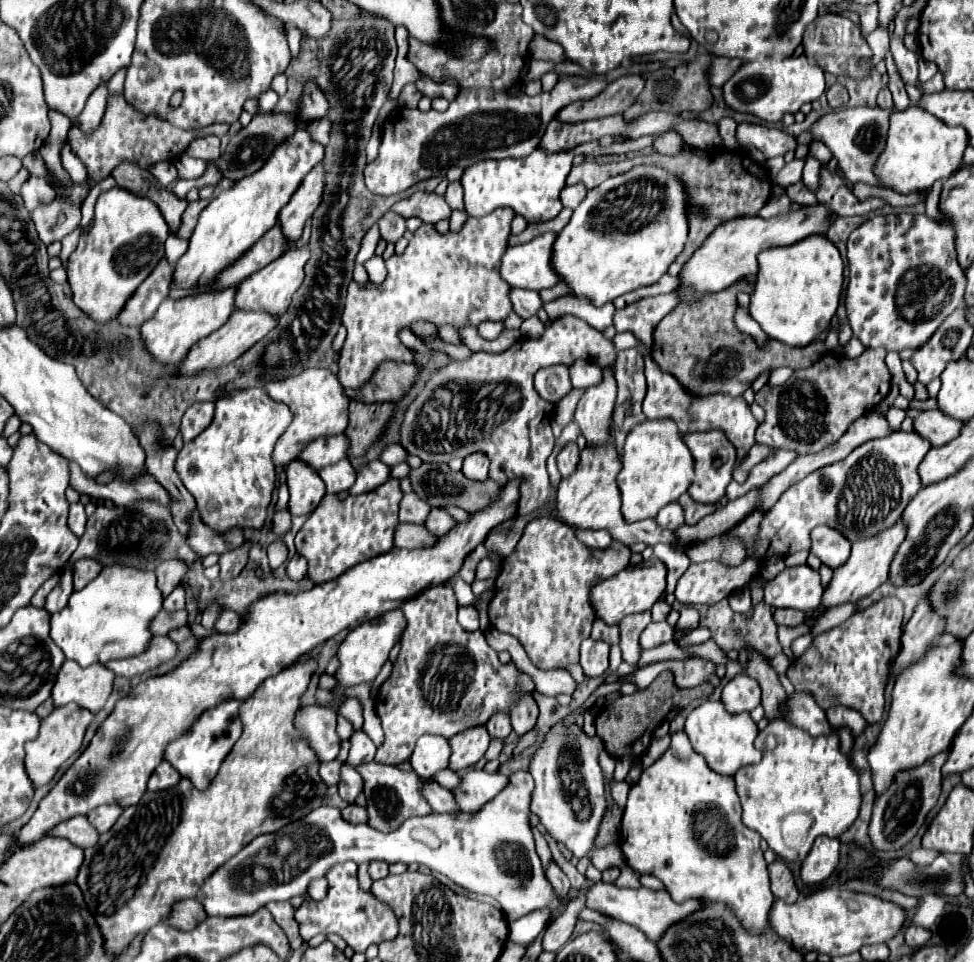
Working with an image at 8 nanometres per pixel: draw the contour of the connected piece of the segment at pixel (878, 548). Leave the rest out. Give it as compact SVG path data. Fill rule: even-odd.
M899 521L897 525L893 525L887 531L881 531L875 537L855 541L853 549L851 549L851 557L847 559L847 563L843 563L841 567L833 569L833 579L825 587L823 597L821 597L821 607L831 609L831 607L843 605L843 603L857 603L857 601L865 599L867 595L871 595L879 585L883 585L887 581L889 563L891 563L897 547L901 545L903 539L905 539L905 527Z

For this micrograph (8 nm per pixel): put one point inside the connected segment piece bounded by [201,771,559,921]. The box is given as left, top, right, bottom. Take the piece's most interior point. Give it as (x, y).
(491, 852)

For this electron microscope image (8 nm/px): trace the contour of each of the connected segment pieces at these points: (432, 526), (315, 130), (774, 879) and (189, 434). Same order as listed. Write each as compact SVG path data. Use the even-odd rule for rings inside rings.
M431 509L425 527L433 533L433 535L447 535L447 531L451 531L451 527L455 527L455 519L445 511L445 509Z
M317 119L317 121L309 121L309 123L307 123L309 135L311 135L315 141L319 141L321 145L327 145L329 129L331 129L331 123L329 123L327 119Z
M775 861L769 865L769 877L771 877L771 891L777 899L783 899L785 903L795 903L799 897L795 879L791 869L783 861Z
M209 401L209 403L195 403L185 411L181 421L181 435L185 443L193 441L195 437L199 437L199 433L203 433L209 427L209 423L213 421L213 409L215 403Z

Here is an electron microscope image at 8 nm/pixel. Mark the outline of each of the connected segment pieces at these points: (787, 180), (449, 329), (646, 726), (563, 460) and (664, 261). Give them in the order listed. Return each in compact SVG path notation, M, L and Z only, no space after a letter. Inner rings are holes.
M807 157L793 159L791 163L787 163L773 181L779 183L779 185L783 185L783 187L791 185L793 181L799 181L799 179L801 179L801 171L803 171L803 167L805 167L805 159L807 159Z
M450 325L438 327L437 335L444 342L455 344L455 345L463 344L460 339L458 331Z
M661 673L647 689L641 689L633 693L631 697L621 697L613 705L605 705L595 719L597 733L603 737L605 747L613 757L641 755L643 749L649 747L655 727L661 723L661 719L665 719L671 707L675 705L687 707L693 699L708 696L713 690L714 686L708 682L693 689L679 689L677 685L663 685L663 673Z
M571 441L571 443L567 443L567 445L559 451L559 455L557 455L557 467L559 467L561 475L563 475L563 477L571 475L571 473L575 471L577 461L579 461L579 447L577 447L575 441Z
M639 165L627 173L613 175L587 193L577 211L573 211L571 221L557 235L553 245L553 267L565 279L565 283L569 283L575 295L587 297L595 305L613 301L615 297L637 287L653 285L663 273L667 273L669 265L687 243L687 209L687 187L677 173L671 173L659 165Z

